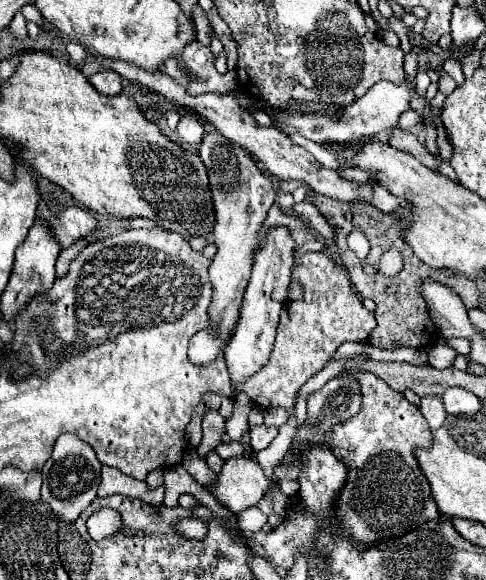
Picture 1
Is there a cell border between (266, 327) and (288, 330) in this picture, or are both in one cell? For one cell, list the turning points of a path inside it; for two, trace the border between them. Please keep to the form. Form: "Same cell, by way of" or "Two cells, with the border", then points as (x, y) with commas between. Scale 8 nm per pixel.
Two cells, with the border (249, 379), (255, 376), (268, 363), (270, 354), (274, 349), (275, 335), (279, 326), (280, 316), (287, 301)

